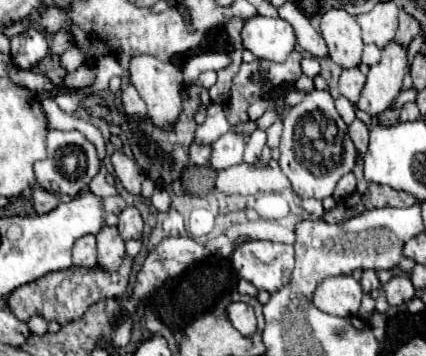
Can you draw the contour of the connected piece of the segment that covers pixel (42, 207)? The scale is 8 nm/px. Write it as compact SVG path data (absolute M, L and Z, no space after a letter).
M36 187L34 189L34 195L32 195L32 203L34 203L34 209L36 213L50 213L52 209L56 209L56 205L60 203L58 197L54 193L48 193L46 189L40 189Z

